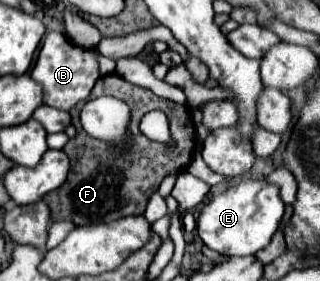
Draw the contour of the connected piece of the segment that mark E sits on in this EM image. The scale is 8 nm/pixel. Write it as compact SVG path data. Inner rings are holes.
M244 180L234 188L214 196L200 212L198 234L202 242L226 256L246 256L262 250L270 244L272 234L284 214L284 202L278 196L278 188L266 180Z

